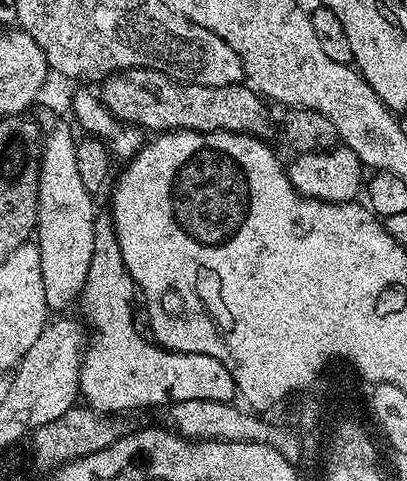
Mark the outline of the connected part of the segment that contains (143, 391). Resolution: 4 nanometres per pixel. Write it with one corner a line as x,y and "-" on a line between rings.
97,215
94,222
94,254
90,258
90,274
86,274
84,289
78,299
78,308
84,311
83,319
86,324
88,319
87,327
90,329
80,365
80,396
83,403
96,412
120,414
128,410
124,408
152,408
155,404
171,406
186,402
187,399
209,399
210,402
222,403
235,401
238,396
236,383
234,378
230,378
230,370
226,370
226,366
222,366
218,358
193,352
171,352
151,339
143,340
140,337
140,332
132,321
132,299
135,296
137,299
138,289
132,281
130,270
126,270
126,262
122,262
122,250
112,228
111,215

